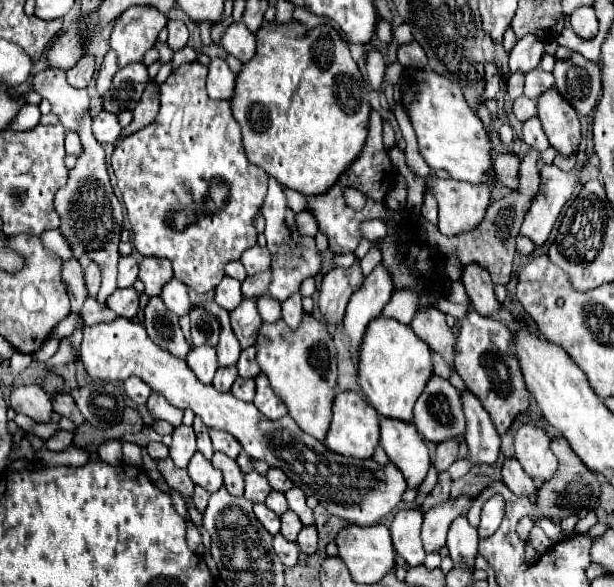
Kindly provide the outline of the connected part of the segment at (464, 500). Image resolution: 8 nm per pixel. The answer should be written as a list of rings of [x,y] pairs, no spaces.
[[[458,495],[454,501],[442,501],[436,503],[434,509],[428,509],[424,513],[424,525],[422,525],[422,541],[426,553],[436,553],[446,545],[446,533],[452,525],[452,521],[460,515],[466,515],[472,507],[474,495]]]

